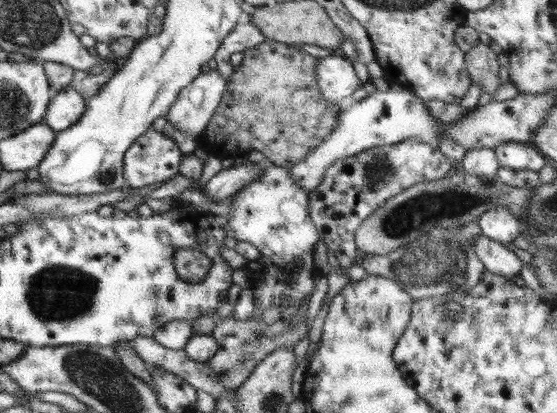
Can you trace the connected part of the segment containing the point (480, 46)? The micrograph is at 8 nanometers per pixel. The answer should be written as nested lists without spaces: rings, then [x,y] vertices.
[[[479,41],[469,52],[464,53],[464,65],[472,82],[479,84],[482,93],[495,96],[501,86],[499,80],[499,63],[490,45]]]

